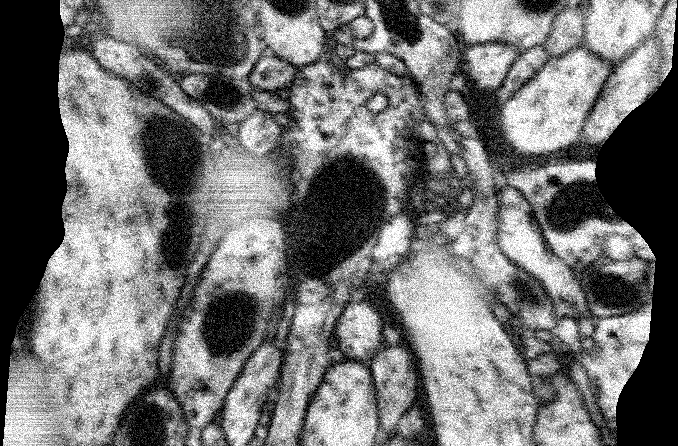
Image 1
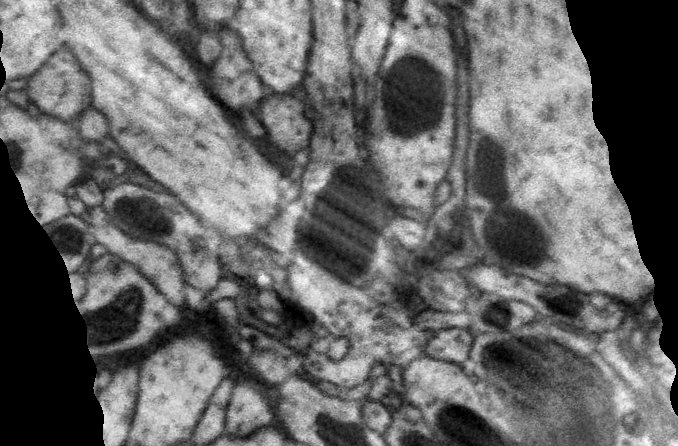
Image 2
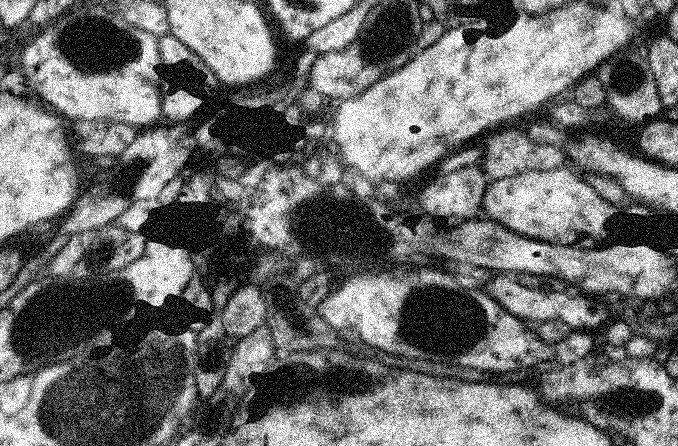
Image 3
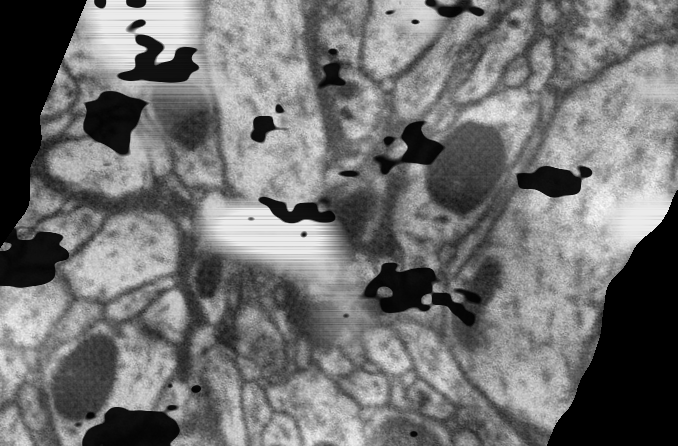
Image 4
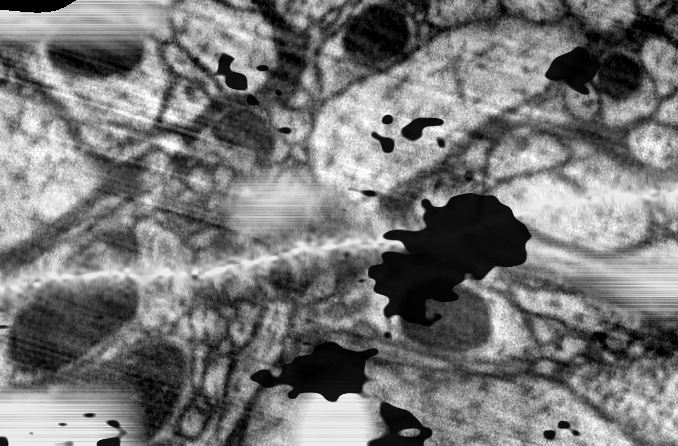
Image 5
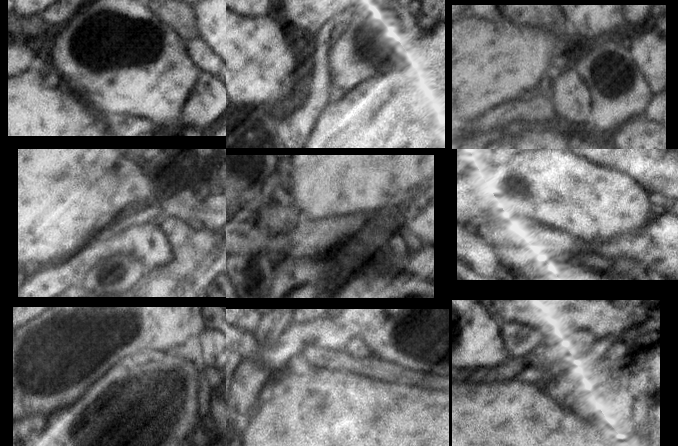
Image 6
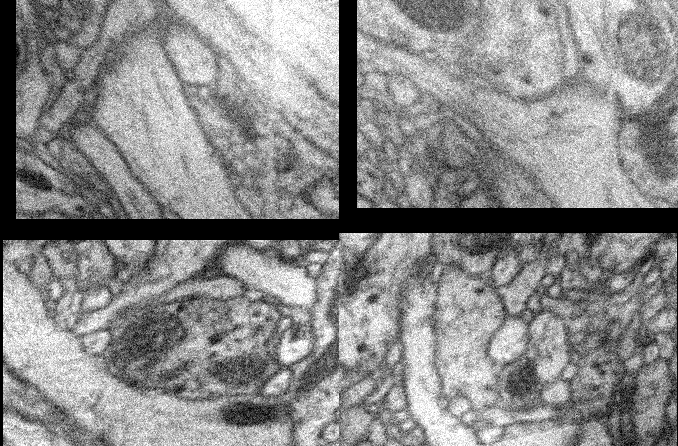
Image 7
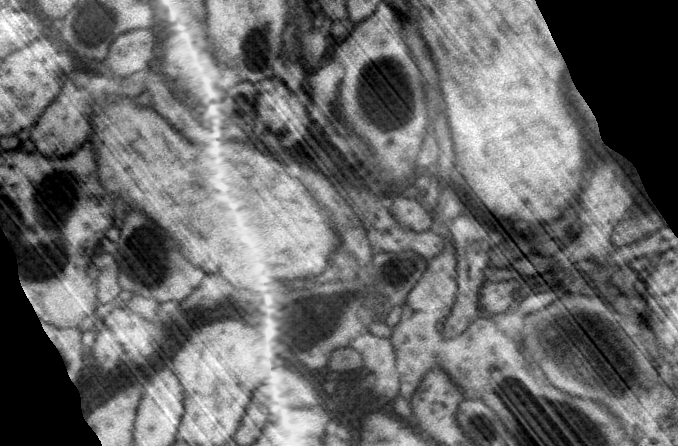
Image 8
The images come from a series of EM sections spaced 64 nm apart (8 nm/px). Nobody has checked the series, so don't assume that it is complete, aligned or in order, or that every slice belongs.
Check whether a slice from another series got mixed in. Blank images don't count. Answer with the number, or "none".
7

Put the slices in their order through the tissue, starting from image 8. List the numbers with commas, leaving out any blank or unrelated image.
8, 6, 5, 4, 3, 2, 1

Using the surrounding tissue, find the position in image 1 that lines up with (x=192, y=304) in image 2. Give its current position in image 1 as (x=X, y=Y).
(x=503, y=191)

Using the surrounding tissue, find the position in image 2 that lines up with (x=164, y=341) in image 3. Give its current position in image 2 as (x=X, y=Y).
(x=493, y=367)

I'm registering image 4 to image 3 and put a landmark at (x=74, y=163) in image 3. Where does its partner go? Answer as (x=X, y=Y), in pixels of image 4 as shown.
(x=184, y=445)

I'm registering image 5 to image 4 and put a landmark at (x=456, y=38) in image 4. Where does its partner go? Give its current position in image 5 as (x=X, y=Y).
(x=562, y=261)

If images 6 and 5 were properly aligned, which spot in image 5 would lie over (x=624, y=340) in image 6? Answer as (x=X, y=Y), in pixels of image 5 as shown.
(x=654, y=343)

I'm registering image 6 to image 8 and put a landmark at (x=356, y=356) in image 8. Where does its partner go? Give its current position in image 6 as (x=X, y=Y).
(x=223, y=190)

